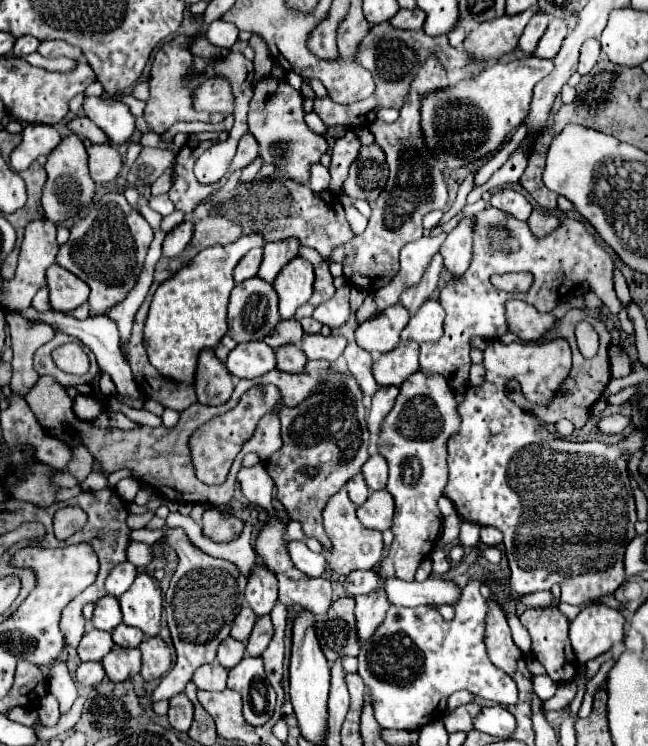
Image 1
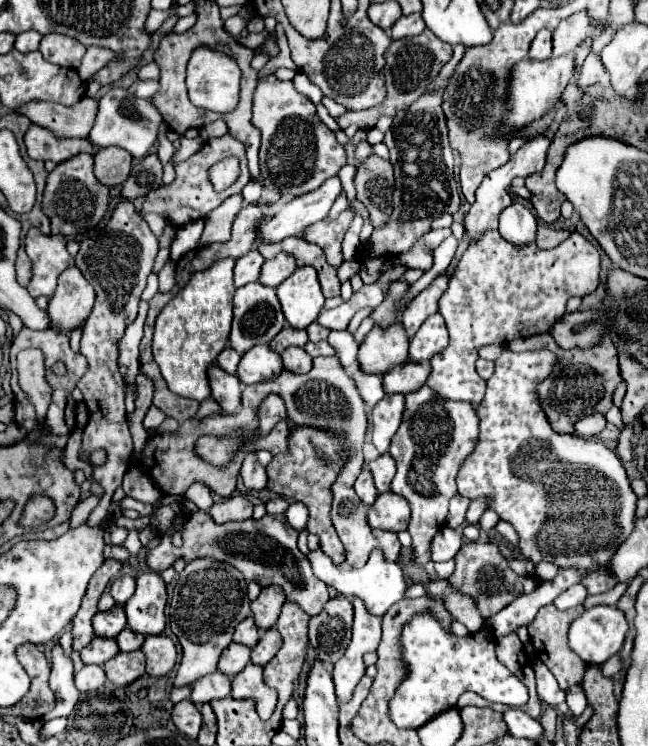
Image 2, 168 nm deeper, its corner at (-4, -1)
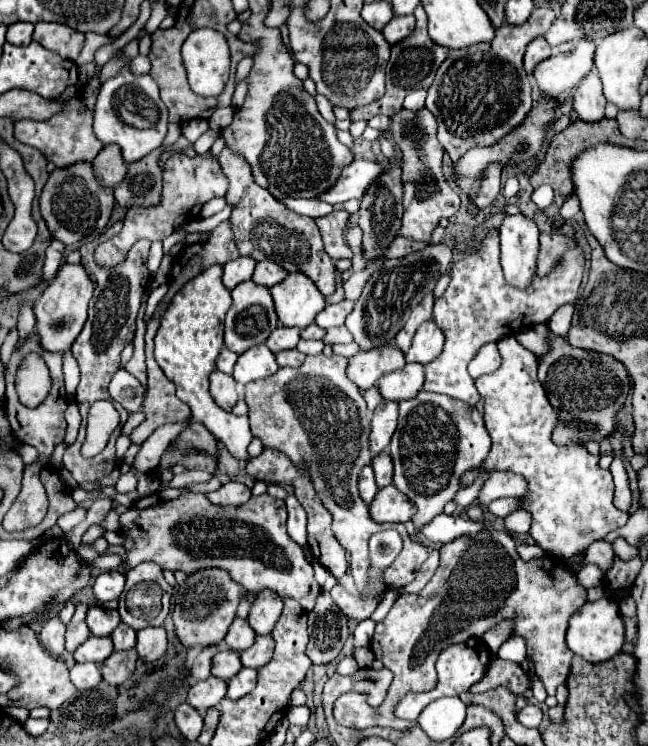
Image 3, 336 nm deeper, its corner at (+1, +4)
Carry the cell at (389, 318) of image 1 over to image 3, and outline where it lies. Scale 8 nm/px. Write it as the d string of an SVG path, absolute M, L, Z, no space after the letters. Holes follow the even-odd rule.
M381 346L369 352L357 352L353 358L349 358L347 376L361 392L365 392L377 386L377 380L381 376L401 370L403 366L405 356L397 346Z

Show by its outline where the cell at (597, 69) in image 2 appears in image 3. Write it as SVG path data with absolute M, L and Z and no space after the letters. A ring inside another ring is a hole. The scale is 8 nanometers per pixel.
M593 70L573 92L573 108L583 122L597 122L605 116L605 96L601 92L601 80Z

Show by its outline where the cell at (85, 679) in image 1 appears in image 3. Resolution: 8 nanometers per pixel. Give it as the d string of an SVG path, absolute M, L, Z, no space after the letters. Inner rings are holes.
M75 664L71 668L71 682L79 690L91 690L101 682L101 672L97 664Z

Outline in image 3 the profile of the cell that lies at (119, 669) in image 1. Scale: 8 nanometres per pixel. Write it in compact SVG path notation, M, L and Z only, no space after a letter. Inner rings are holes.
M135 650L113 652L105 662L101 662L103 680L113 684L113 686L123 684L133 674L135 662L137 662L137 652Z

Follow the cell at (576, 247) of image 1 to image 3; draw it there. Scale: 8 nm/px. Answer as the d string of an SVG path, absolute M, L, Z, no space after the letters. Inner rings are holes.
M491 230L485 234L485 238L481 240L481 248L477 252L467 254L465 258L461 258L459 262L453 264L451 268L451 284L445 290L445 294L441 298L435 300L435 308L433 308L433 320L435 324L443 330L445 334L445 348L441 352L439 358L435 358L433 362L429 362L425 366L425 384L423 390L425 392L439 392L439 394L447 394L451 398L457 398L469 406L475 406L479 402L479 392L473 384L473 378L467 372L467 364L477 356L477 350L487 344L487 342L495 342L503 336L515 336L535 324L541 322L549 322L549 318L553 316L553 312L565 304L575 304L577 296L579 296L579 286L581 286L581 276L583 276L583 250L581 248L573 248L567 250L561 258L561 264L545 278L535 276L529 290L517 290L513 286L509 286L503 278L503 270L499 264L499 234L497 230Z

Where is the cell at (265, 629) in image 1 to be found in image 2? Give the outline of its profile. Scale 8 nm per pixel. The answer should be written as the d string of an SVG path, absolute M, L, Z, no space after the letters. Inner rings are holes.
M276 627L262 631L256 647L252 649L252 663L264 667L278 653L280 645L282 645L282 635L278 633Z

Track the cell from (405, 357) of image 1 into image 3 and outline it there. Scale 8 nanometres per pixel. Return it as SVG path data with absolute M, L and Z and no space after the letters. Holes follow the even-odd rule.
M407 364L403 370L395 370L379 380L379 392L385 400L401 402L411 400L423 386L423 366Z

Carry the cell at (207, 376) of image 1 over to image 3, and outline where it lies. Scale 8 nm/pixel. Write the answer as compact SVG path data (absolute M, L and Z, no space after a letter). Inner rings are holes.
M215 370L211 374L211 396L213 400L227 412L233 410L233 406L237 404L237 390L235 390L235 380L229 374L223 374L219 370Z

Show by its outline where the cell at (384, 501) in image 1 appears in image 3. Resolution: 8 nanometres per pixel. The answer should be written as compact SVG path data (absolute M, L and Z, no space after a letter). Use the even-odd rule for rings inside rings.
M385 486L377 492L375 500L369 504L371 518L379 524L383 522L407 522L417 512L413 502L405 498L395 486Z

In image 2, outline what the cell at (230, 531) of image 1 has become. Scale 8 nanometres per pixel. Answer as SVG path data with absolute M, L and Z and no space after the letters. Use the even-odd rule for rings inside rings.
M234 495L234 497L228 497L228 499L220 501L220 503L214 503L212 509L208 511L208 515L216 523L246 521L246 519L252 517L252 503L242 495Z

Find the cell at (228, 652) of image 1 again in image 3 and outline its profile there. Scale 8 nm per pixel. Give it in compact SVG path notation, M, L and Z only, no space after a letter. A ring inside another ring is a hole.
M221 648L221 652L213 658L211 674L227 682L227 680L231 680L241 668L243 668L243 664L241 664L241 660L239 660L239 652L233 652L233 650L229 650L229 648Z

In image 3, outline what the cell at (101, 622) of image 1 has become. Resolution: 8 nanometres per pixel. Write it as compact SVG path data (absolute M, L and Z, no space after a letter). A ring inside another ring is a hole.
M89 606L85 622L93 636L109 636L121 620L117 610L107 610L103 606Z

